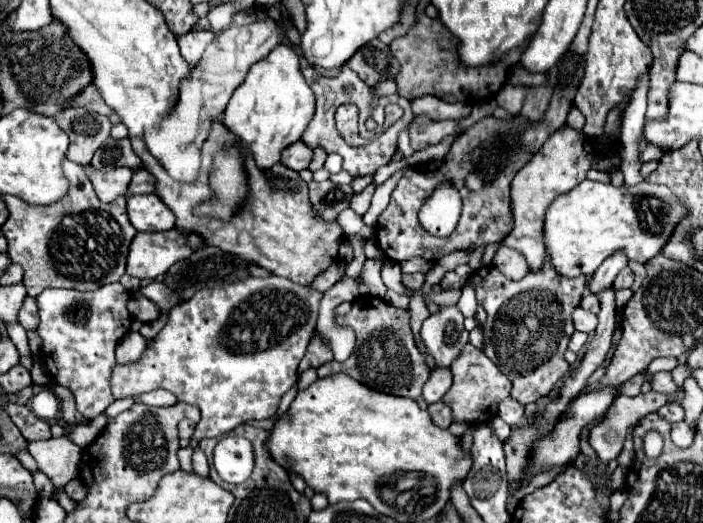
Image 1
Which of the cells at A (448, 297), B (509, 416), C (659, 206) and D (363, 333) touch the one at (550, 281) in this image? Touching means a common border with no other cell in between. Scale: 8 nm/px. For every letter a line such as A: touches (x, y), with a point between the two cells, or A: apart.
A: apart
B: touches (517, 399)
C: touches (564, 276)
D: apart

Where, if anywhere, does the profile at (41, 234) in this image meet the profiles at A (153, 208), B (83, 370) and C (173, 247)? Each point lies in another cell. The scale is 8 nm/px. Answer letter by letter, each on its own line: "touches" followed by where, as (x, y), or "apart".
A: touches (128, 216)
B: touches (75, 289)
C: touches (128, 252)

